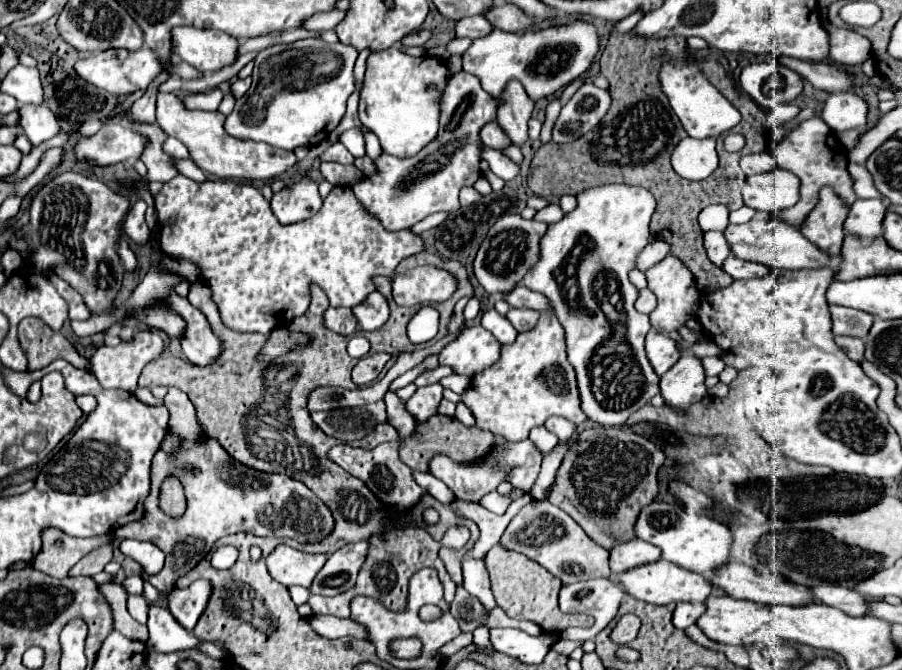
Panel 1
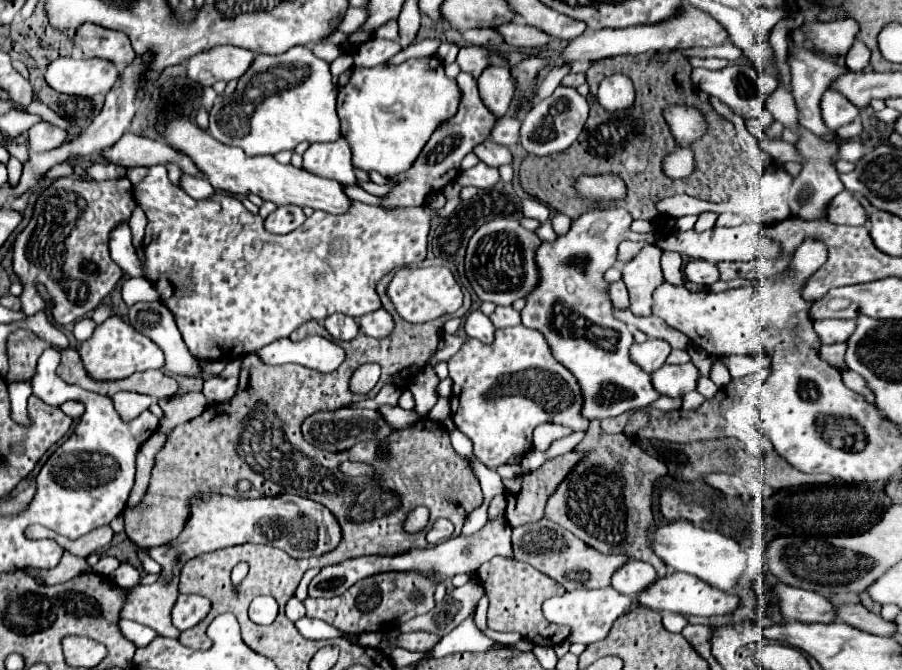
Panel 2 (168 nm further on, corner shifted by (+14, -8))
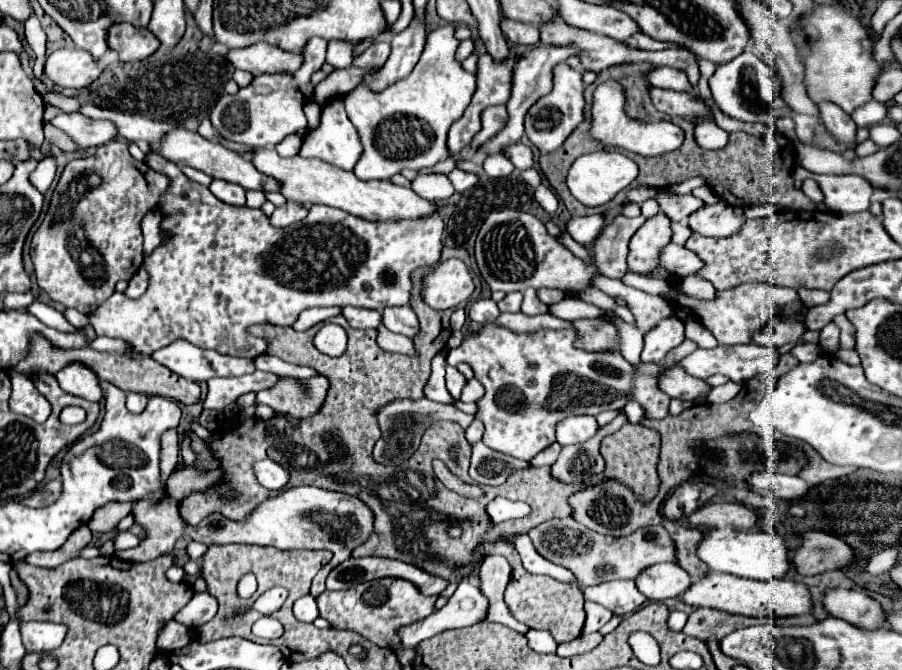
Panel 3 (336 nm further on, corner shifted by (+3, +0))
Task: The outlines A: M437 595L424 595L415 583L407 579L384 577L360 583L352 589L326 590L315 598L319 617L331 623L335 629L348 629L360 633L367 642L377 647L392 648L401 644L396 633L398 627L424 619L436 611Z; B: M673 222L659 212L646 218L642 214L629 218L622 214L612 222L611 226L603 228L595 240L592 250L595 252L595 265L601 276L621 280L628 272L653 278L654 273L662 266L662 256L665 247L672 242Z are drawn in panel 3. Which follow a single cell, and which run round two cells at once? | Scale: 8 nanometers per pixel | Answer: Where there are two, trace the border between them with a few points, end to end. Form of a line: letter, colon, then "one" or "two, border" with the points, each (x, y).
A: one
B: two, border (647, 219), (631, 236), (628, 243), (629, 252), (626, 261), (629, 271)

